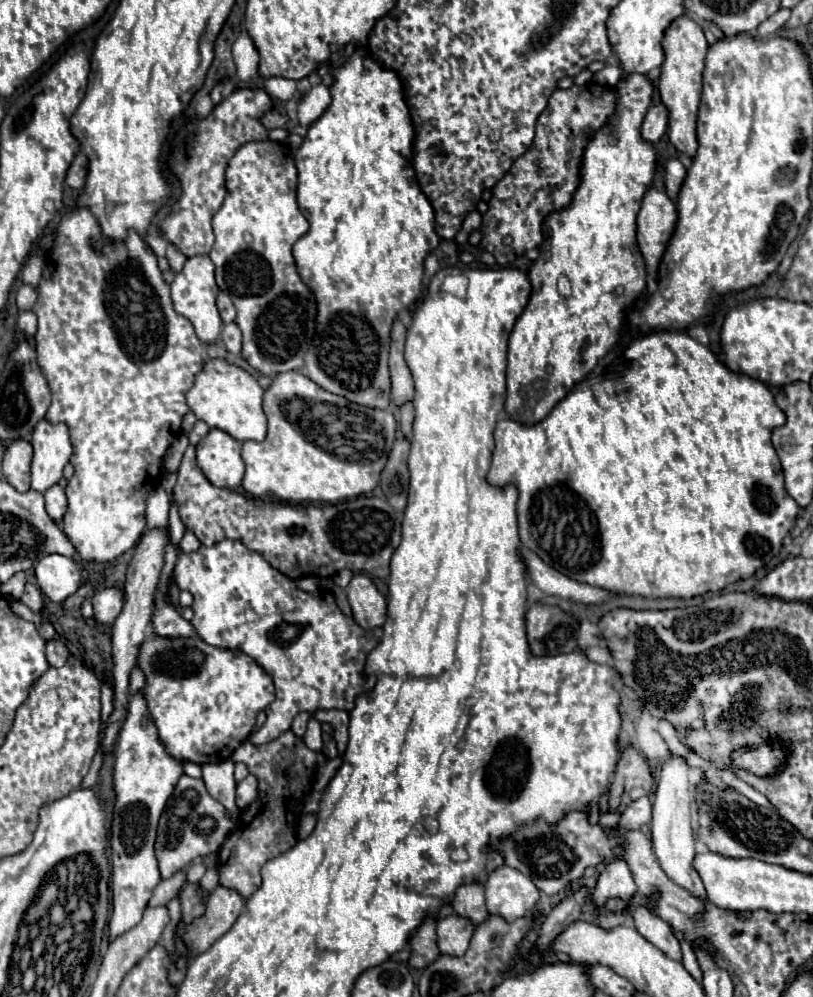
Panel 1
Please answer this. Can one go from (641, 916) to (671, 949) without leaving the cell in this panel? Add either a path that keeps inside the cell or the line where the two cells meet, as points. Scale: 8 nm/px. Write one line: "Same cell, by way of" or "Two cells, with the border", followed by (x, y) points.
Same cell, by way of (655, 934)

